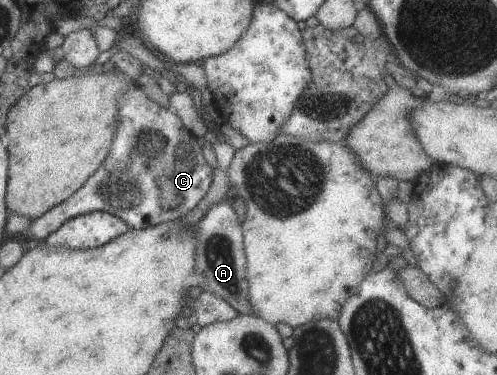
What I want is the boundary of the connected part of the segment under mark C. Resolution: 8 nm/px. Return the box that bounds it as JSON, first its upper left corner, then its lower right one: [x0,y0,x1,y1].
[17,88,213,241]

